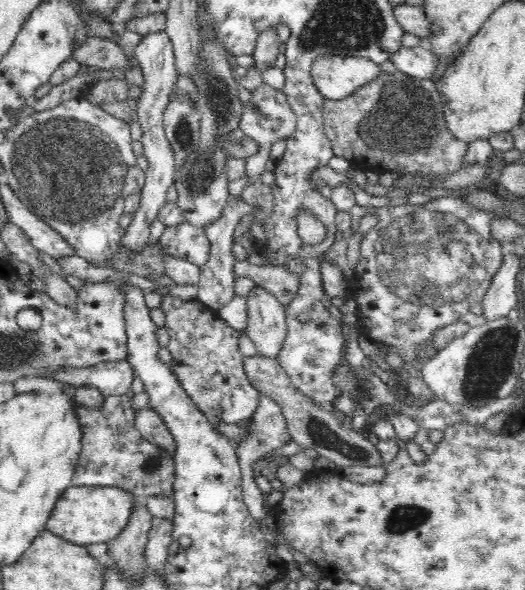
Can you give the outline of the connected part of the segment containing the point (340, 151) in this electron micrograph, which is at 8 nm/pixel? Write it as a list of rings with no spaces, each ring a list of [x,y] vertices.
[[[398,70],[393,73],[381,71],[381,73],[373,81],[370,81],[363,87],[360,87],[356,92],[354,92],[354,94],[343,98],[342,100],[332,101],[326,99],[323,102],[323,120],[323,130],[326,137],[330,139],[333,154],[345,158],[348,162],[350,162],[354,169],[366,171],[370,176],[373,174],[381,174],[386,171],[399,172],[402,174],[406,174],[407,172],[423,172],[424,174],[448,176],[448,174],[452,174],[466,166],[464,157],[466,156],[469,143],[465,140],[458,140],[456,137],[452,136],[452,133],[448,132],[448,127],[446,127],[446,118],[444,118],[443,113],[443,100],[432,79],[417,79]]]

